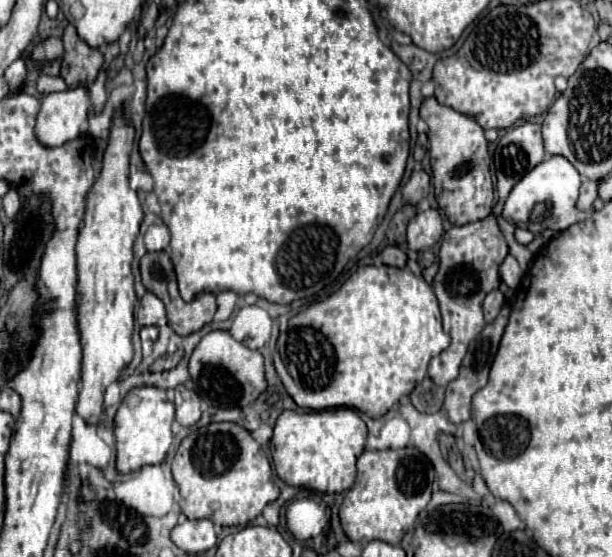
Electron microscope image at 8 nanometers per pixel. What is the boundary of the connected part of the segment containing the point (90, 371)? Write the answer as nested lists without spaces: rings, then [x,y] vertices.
[[[117,114],[103,156],[101,176],[87,196],[85,226],[77,238],[77,328],[83,346],[81,390],[77,414],[87,424],[97,424],[103,412],[103,394],[111,382],[117,382],[133,358],[131,339],[134,331],[133,304],[138,298],[134,289],[133,246],[139,236],[143,210],[137,192],[129,188],[129,152],[133,128]]]

